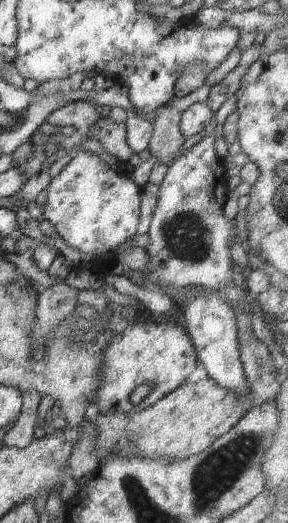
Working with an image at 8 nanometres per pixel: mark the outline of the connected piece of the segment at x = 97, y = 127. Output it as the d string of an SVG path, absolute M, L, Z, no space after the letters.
M99 118L85 136L99 140L104 150L119 161L129 162L129 158L133 156L134 152L126 141L125 124L115 123L111 118Z

